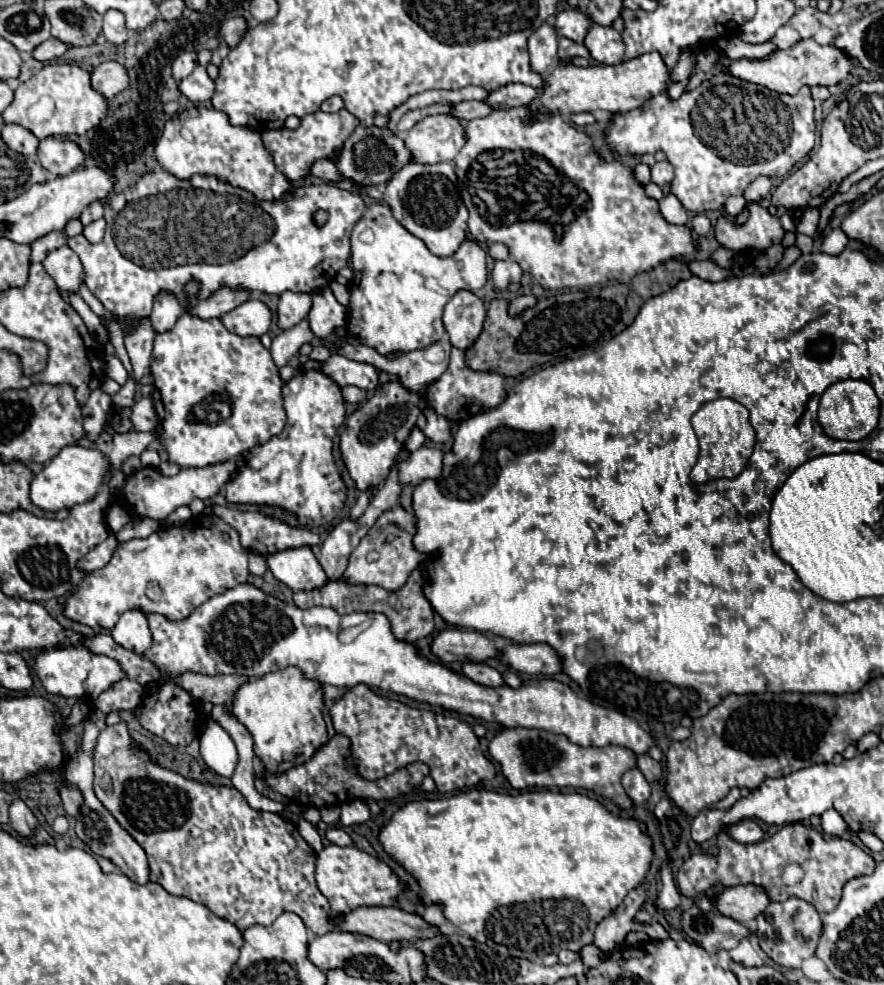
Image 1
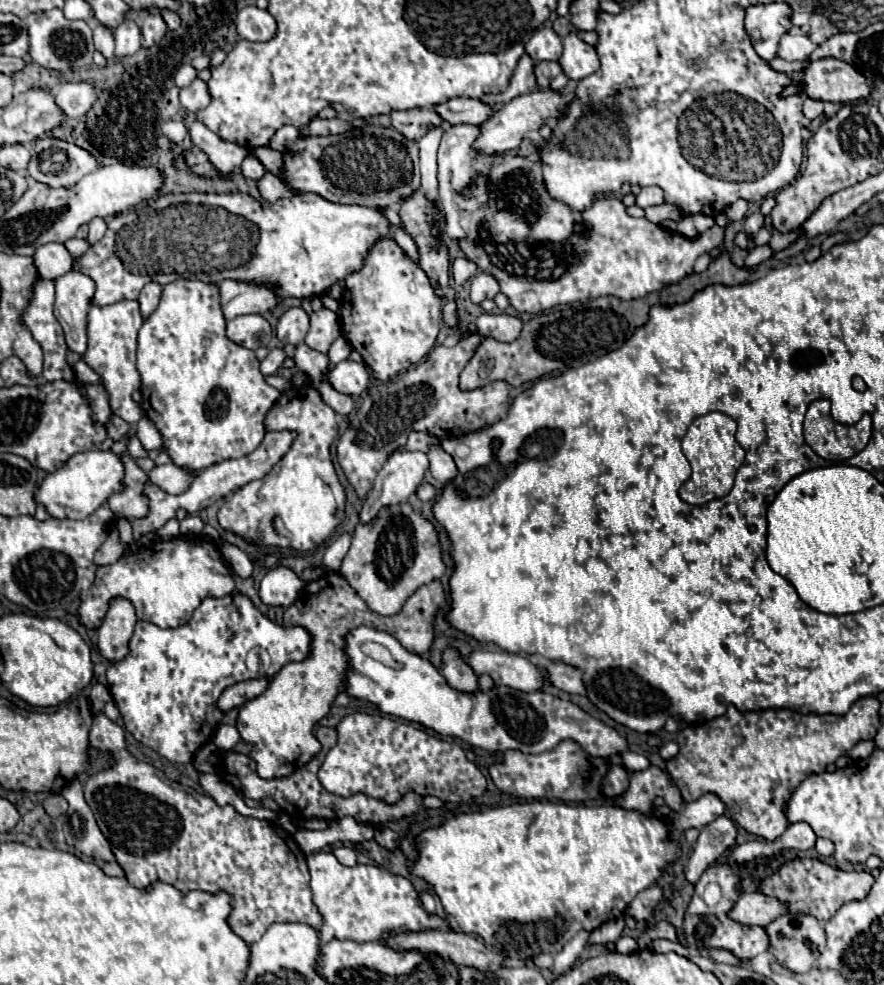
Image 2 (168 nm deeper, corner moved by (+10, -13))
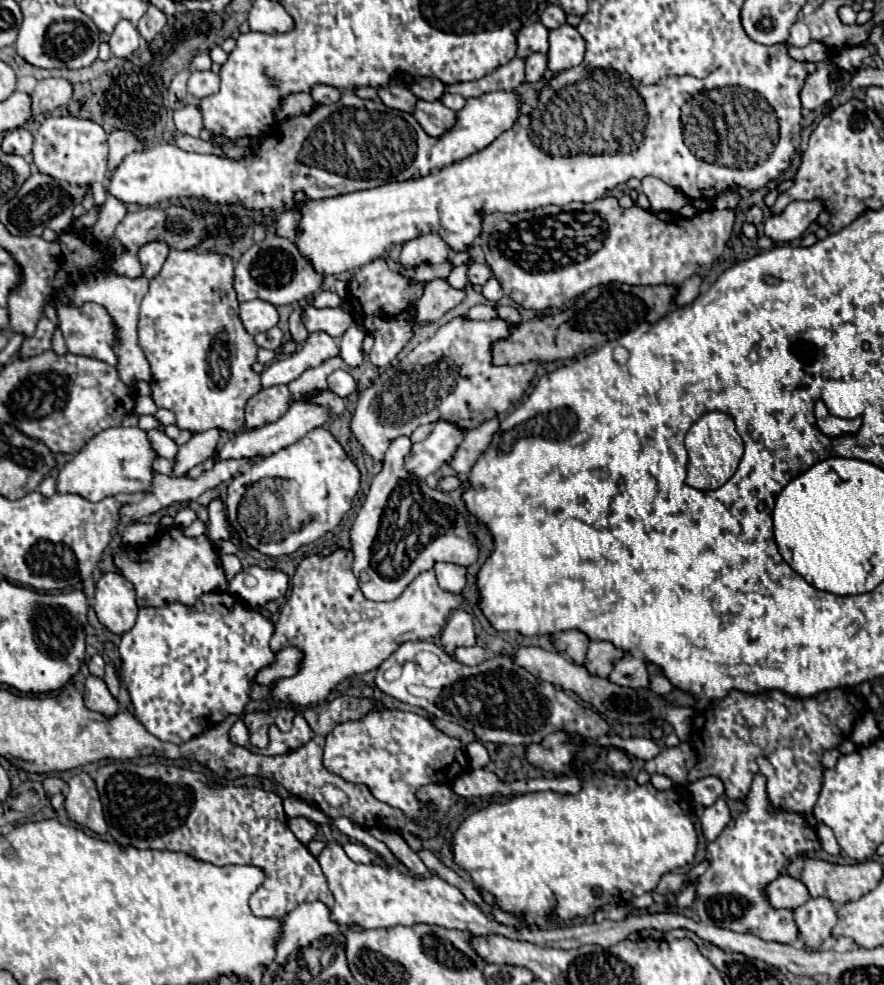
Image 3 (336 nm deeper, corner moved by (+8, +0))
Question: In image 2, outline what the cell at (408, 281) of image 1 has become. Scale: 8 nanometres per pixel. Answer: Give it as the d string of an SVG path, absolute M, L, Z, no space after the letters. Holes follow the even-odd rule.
M377 239L369 255L365 255L363 267L349 273L343 283L343 299L337 311L343 335L351 347L361 353L375 379L387 381L407 371L435 347L443 299L435 293L425 271L395 243L395 239Z

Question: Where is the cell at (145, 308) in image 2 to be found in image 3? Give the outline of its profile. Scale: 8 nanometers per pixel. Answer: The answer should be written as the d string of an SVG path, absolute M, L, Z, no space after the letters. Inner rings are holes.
M159 240L149 242L147 246L141 246L137 252L137 258L143 266L143 274L147 278L153 278L161 270L167 254L169 254L169 246L165 242L159 242Z

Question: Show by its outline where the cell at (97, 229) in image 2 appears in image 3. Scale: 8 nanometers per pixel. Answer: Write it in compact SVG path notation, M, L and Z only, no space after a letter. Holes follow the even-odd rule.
M51 116L41 122L35 130L33 140L33 162L41 174L57 180L65 180L75 186L87 186L93 190L95 204L107 200L105 194L105 172L107 172L107 134L103 126L91 120L75 116Z

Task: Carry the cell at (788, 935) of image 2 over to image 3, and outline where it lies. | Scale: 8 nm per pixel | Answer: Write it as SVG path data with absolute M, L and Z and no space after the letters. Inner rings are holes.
M811 898L795 910L795 922L803 944L815 950L831 936L831 930L837 924L835 904L829 898Z

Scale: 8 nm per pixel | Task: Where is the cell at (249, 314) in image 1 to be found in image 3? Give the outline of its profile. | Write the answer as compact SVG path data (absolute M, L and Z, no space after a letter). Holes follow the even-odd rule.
M263 300L243 302L239 308L239 316L241 316L241 322L249 334L265 332L279 322L277 308L269 302L263 302Z

